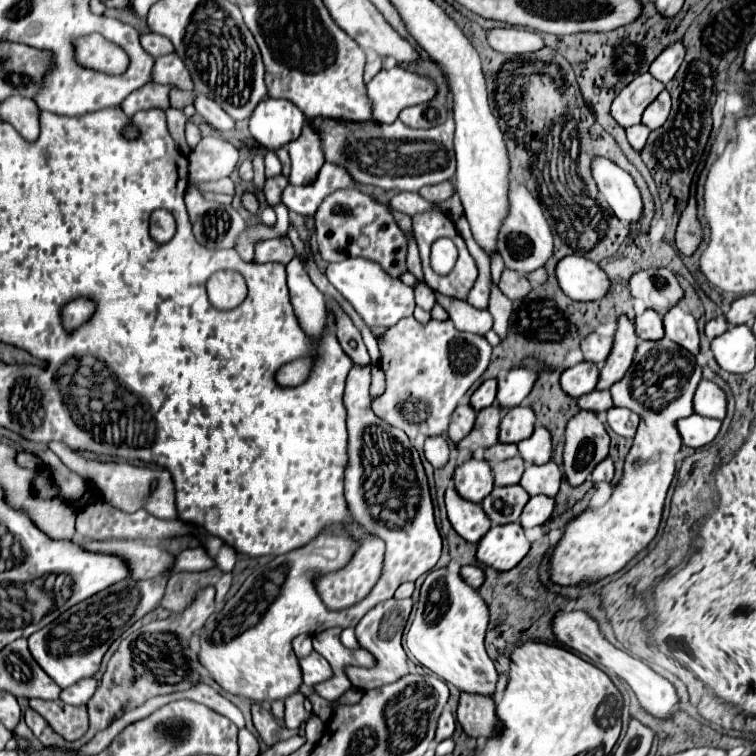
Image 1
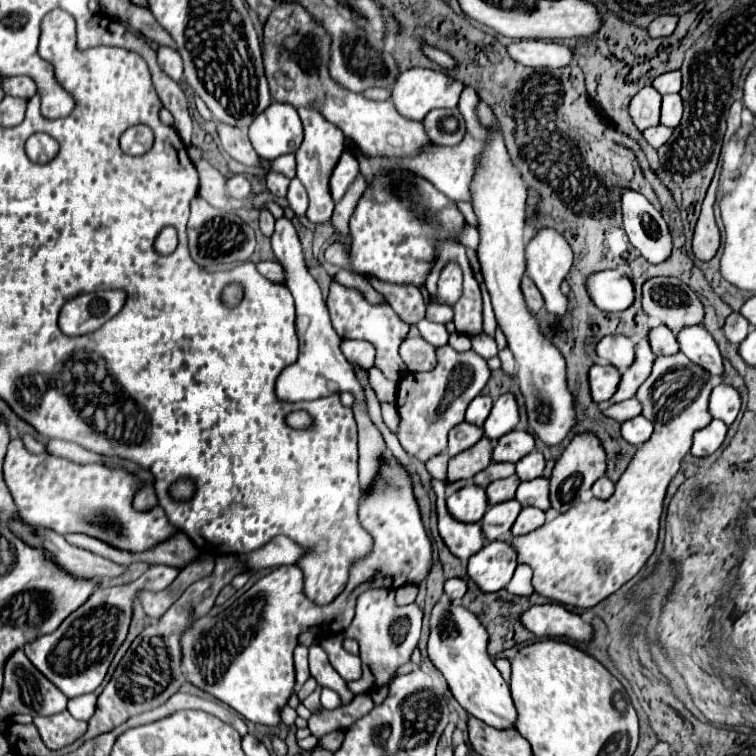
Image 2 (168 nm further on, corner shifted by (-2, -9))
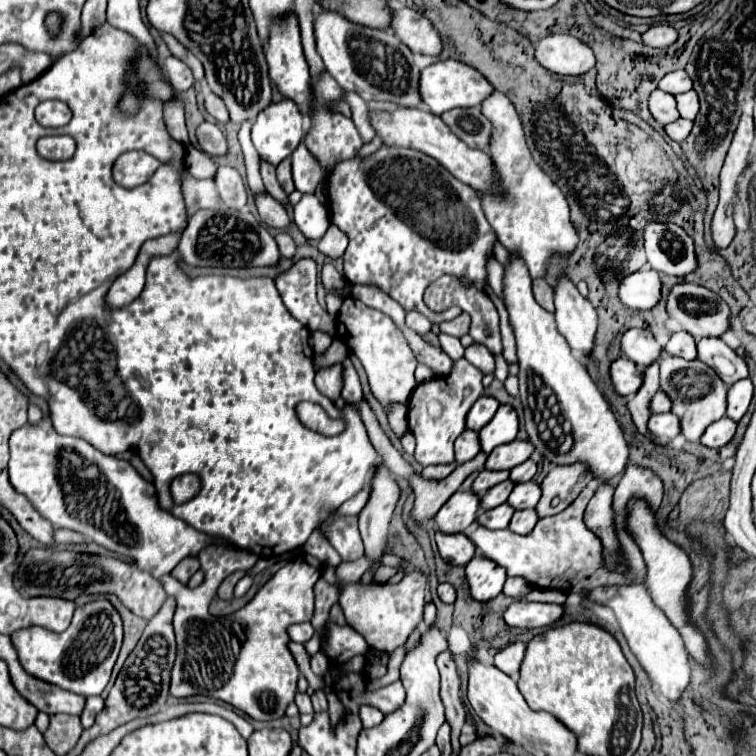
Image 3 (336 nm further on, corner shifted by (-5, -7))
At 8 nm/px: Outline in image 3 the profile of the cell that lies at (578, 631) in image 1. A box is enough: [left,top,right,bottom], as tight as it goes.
[503,601,563,629]

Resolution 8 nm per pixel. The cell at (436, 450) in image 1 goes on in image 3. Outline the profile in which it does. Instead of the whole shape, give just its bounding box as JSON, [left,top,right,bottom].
[421,463,457,481]

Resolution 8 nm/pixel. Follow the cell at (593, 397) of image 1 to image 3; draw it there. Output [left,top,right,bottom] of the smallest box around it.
[651,391,671,413]

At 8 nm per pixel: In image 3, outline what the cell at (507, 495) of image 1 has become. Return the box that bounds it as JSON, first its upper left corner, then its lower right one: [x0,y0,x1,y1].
[477,503,515,529]

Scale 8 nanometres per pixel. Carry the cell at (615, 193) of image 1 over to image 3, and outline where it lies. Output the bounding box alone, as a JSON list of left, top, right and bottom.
[645,223,697,277]

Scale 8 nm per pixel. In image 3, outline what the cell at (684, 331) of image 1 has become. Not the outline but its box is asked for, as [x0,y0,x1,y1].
[697,337,749,387]

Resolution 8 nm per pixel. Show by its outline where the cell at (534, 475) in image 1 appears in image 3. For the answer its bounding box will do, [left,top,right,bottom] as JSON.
[507,481,541,509]

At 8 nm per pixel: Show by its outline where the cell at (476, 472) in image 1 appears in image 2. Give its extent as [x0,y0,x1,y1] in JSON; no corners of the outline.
[446,481,488,523]

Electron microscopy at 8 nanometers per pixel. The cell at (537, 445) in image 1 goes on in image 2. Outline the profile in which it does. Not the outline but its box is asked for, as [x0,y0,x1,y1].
[516,451,546,481]

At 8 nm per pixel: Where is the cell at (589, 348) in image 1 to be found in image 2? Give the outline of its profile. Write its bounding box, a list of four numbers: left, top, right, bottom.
[596,335,634,373]

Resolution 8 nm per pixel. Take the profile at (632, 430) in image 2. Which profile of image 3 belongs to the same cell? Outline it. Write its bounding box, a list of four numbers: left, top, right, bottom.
[649,413,679,441]

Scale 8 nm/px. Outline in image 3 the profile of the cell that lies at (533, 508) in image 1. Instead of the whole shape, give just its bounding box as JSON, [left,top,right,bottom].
[509,509,539,535]

